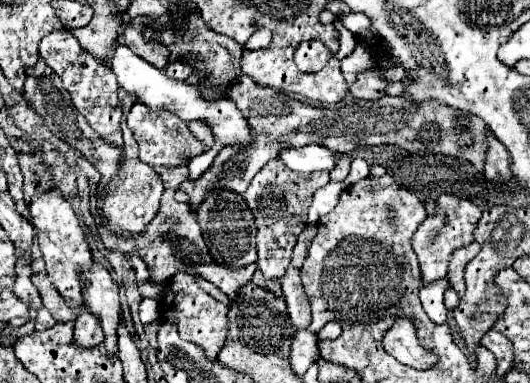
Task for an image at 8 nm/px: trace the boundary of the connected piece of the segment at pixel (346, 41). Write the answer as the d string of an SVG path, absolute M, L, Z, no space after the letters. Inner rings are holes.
M335 20L335 22L333 22L333 26L335 26L335 30L339 32L339 42L341 42L341 48L339 48L337 58L341 60L341 58L345 58L345 56L349 56L349 54L353 52L355 44L357 44L357 38L355 38L349 30L345 30L345 26L343 26L339 20Z

